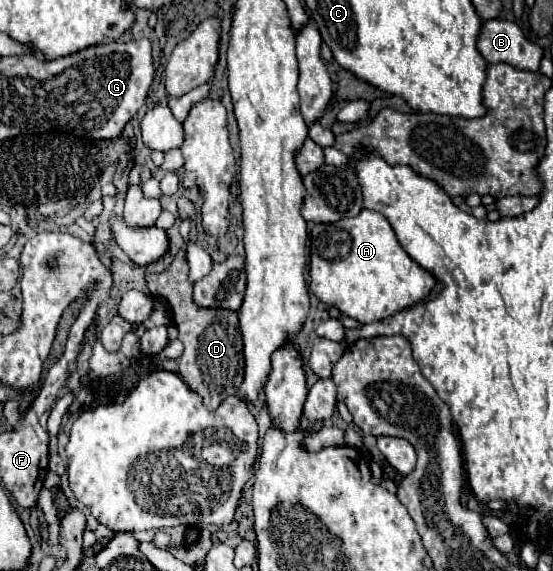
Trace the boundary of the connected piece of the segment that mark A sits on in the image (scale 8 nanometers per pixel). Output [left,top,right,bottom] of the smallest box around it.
[309,209,435,323]

